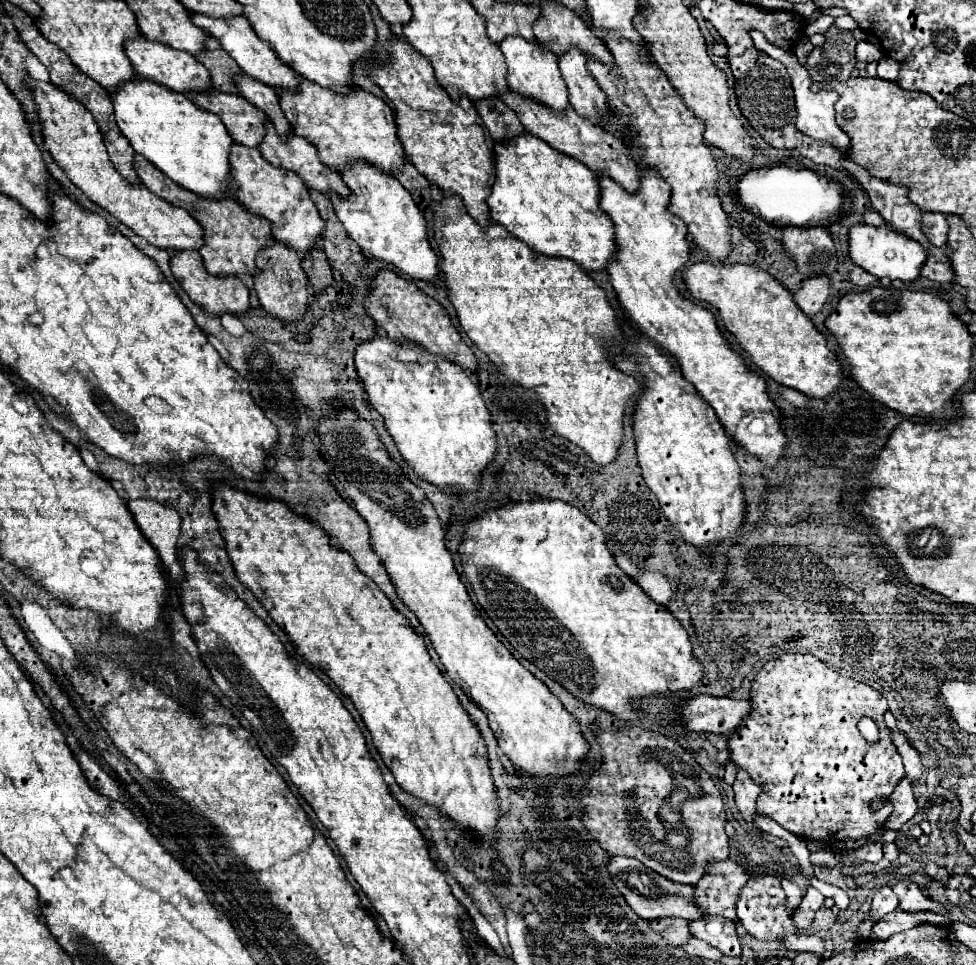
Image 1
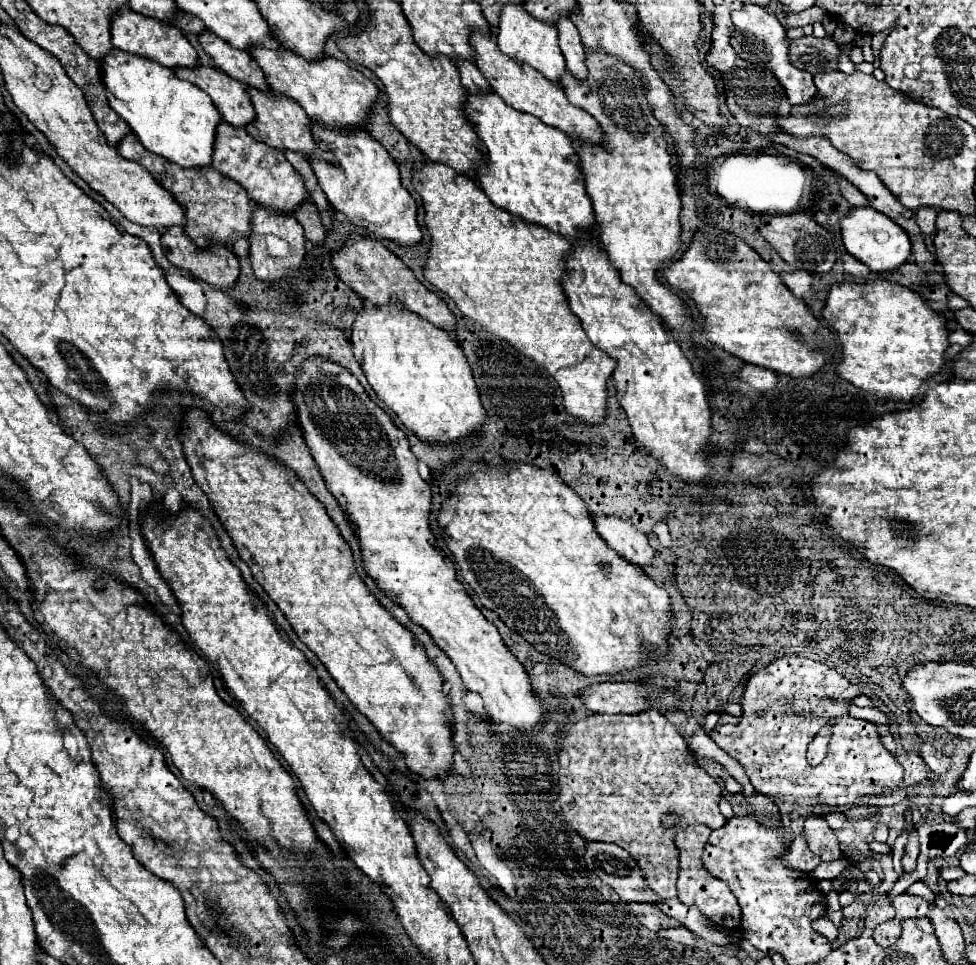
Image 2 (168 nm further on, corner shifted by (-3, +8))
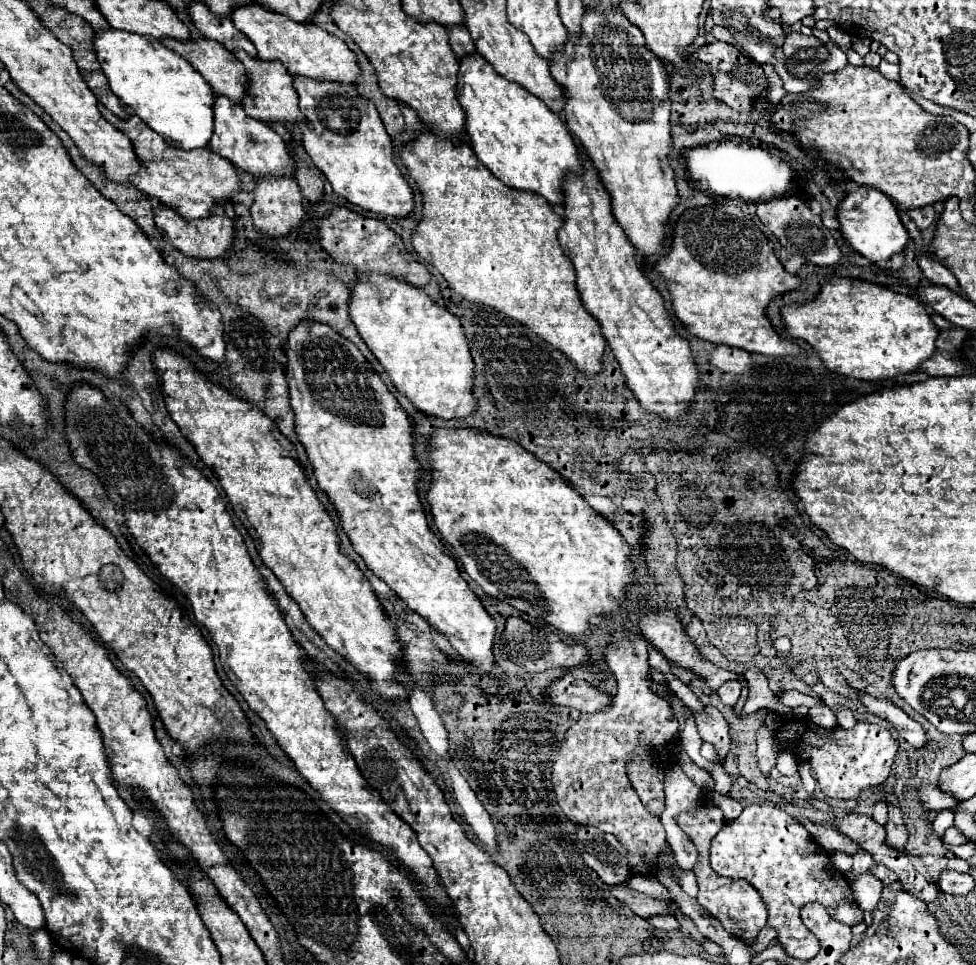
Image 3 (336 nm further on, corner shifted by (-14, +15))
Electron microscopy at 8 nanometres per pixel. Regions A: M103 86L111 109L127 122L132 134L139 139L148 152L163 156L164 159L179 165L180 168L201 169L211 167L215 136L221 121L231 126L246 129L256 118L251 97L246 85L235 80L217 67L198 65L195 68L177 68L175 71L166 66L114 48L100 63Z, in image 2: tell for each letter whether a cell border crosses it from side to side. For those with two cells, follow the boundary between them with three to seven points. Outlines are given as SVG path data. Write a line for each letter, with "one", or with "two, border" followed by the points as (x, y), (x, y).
A: two, border (174, 71), (180, 79), (193, 83), (210, 98), (222, 120)

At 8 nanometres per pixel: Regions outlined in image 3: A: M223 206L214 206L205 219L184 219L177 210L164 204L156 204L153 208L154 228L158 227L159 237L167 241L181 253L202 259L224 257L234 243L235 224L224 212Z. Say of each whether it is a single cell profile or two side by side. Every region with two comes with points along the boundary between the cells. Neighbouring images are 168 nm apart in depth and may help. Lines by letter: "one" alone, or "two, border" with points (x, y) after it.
A: one

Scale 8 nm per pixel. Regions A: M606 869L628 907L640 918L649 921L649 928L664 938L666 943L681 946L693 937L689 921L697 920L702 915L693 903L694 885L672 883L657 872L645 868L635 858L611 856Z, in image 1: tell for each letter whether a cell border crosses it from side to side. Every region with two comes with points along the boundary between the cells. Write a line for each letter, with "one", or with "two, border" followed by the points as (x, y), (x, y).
A: two, border (689, 920), (684, 917), (662, 916), (655, 917), (649, 921)

